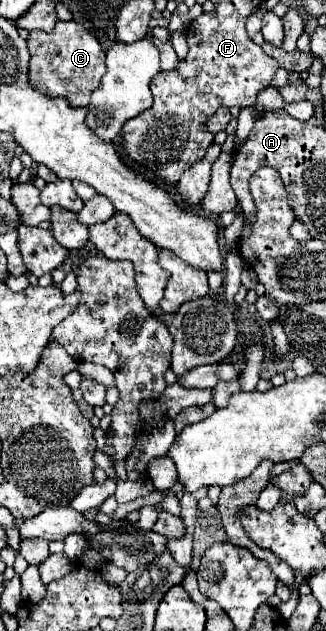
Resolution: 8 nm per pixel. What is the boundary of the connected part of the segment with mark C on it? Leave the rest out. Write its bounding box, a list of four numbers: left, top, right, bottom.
[27,21,105,107]

